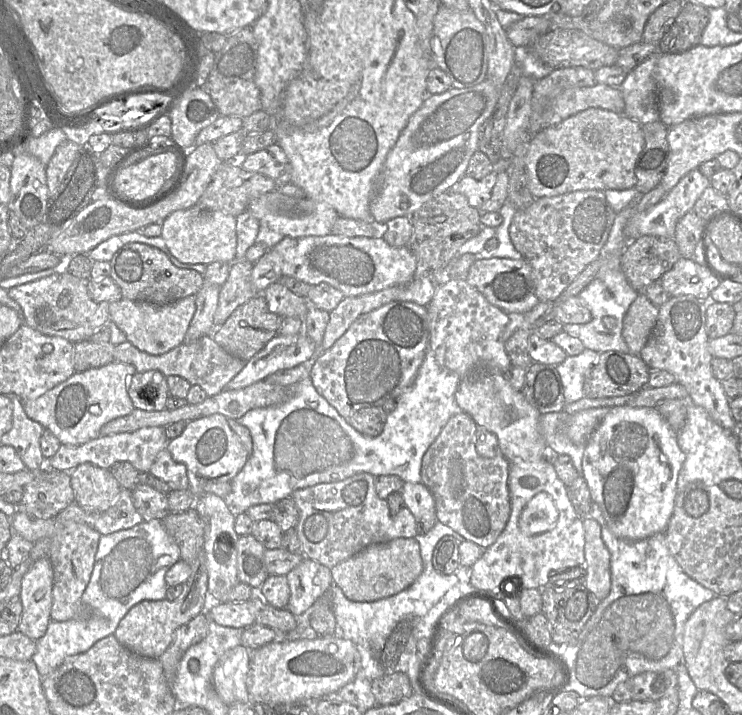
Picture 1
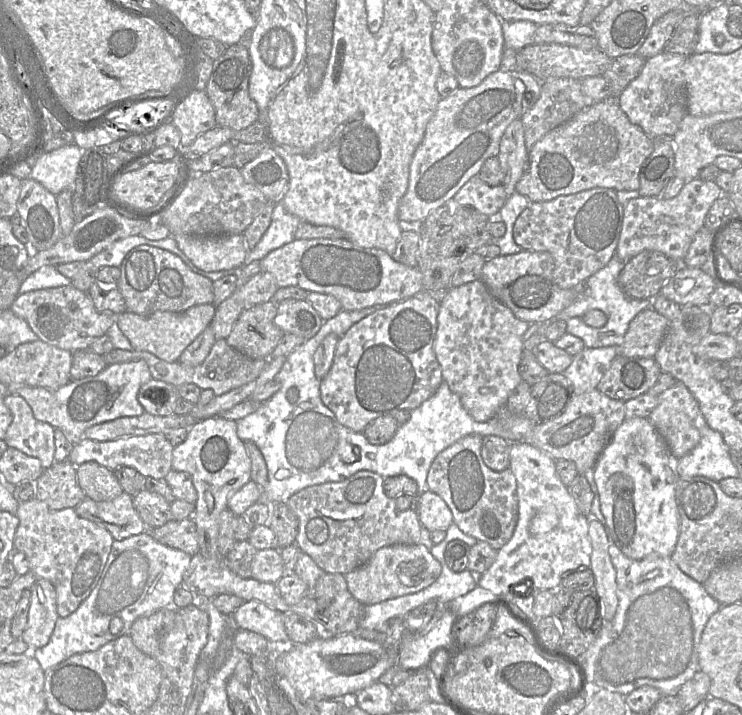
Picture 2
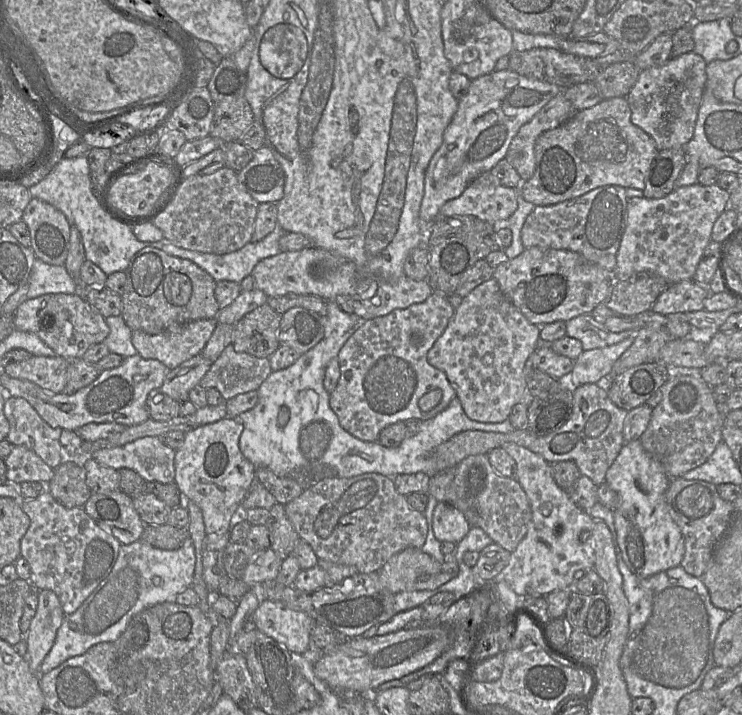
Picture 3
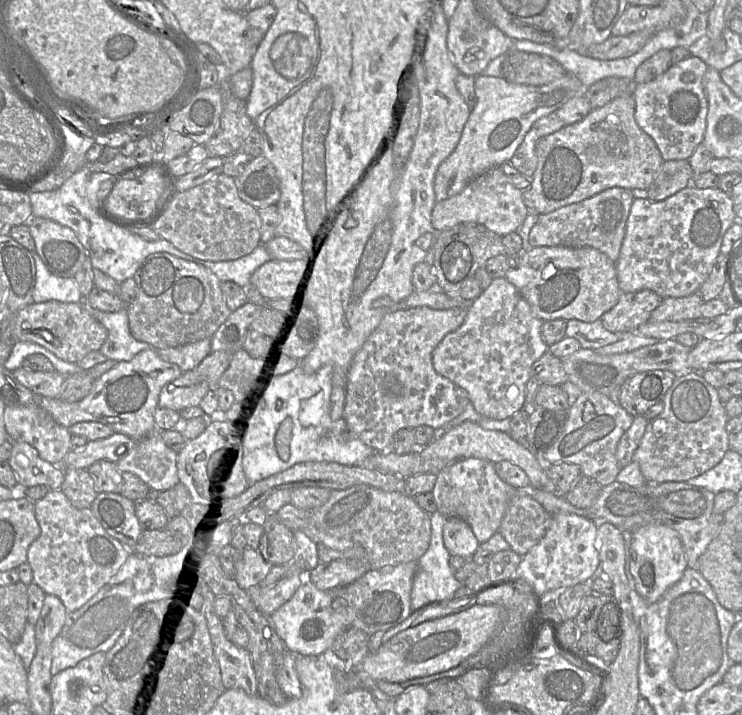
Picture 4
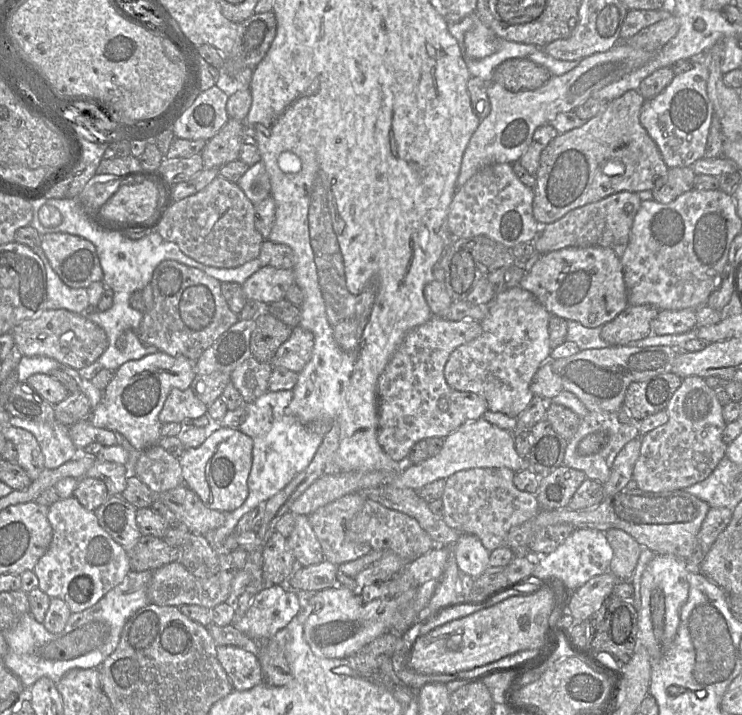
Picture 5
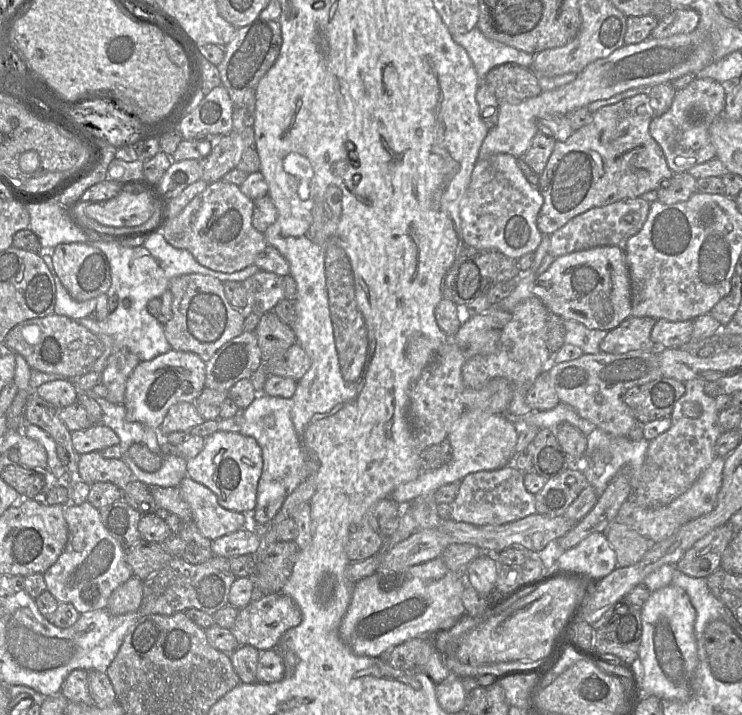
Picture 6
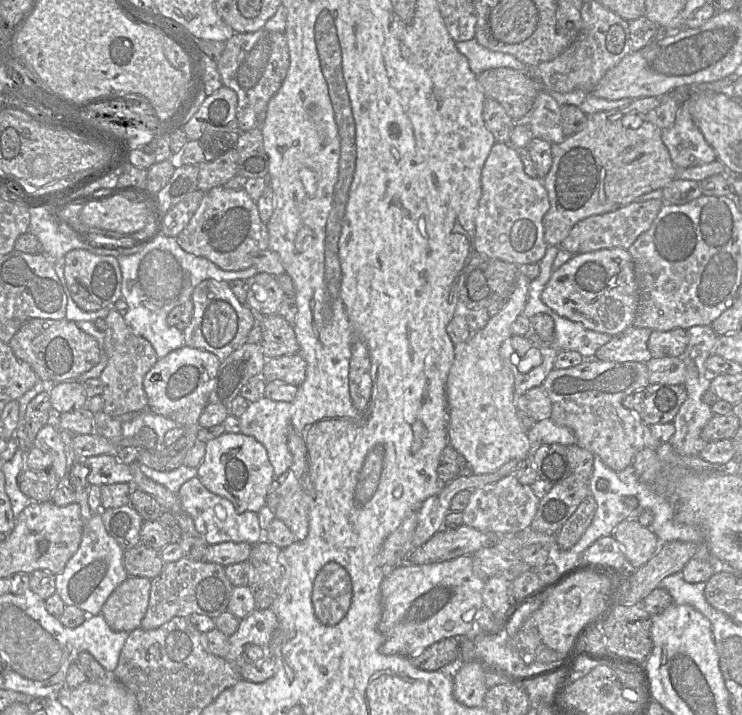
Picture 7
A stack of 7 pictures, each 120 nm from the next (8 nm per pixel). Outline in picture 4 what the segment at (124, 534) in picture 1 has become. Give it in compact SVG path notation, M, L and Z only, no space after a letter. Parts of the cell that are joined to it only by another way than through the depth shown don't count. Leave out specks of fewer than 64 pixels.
M193 531L181 550L169 556L141 556L130 551L123 566L108 583L80 609L66 612L65 623L51 645L52 676L95 653L108 652L122 634L132 613L145 603L171 599L174 583L198 583L198 574L204 564L217 562L215 531Z

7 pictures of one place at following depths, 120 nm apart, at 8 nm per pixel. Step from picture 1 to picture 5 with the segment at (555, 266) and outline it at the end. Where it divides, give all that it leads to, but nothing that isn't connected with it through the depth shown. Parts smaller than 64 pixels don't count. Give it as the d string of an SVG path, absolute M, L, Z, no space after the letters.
M623 191L571 210L555 222L541 226L541 235L534 243L535 251L542 255L568 247L605 247L611 248L621 258L628 246L630 231L634 218L640 209L641 202L642 200L637 193Z

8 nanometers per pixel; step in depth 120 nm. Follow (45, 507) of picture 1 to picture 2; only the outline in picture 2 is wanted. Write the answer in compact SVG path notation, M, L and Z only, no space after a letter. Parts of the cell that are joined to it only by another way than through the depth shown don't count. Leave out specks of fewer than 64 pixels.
M68 460L54 462L53 465L44 469L35 481L35 498L43 501L51 510L75 508L86 496L77 480L77 467Z

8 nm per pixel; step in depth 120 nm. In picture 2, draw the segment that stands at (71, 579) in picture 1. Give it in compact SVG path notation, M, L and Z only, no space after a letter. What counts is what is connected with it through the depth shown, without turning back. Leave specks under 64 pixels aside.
M36 498L19 503L16 516L19 519L19 525L14 535L15 551L23 552L27 556L30 571L35 574L37 579L43 578L52 583L56 590L59 617L69 616L96 586L111 551L114 538L106 528L79 517L74 508L51 510L46 503Z

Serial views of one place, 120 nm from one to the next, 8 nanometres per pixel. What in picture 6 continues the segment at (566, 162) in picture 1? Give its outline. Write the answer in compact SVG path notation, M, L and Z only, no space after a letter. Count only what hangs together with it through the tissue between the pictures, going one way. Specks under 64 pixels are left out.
M647 93L625 98L615 104L599 108L589 123L574 131L567 140L556 141L544 171L539 175L539 191L543 205L537 217L542 235L551 235L573 217L595 207L640 197L666 183L674 172L669 168L663 150L650 134L654 113Z

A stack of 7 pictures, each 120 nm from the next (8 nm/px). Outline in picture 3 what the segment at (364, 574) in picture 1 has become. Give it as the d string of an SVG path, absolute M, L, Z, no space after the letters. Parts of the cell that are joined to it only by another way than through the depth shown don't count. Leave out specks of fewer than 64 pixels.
M406 548L379 569L382 585L393 594L404 591L434 590L459 573L456 561L438 562L418 548Z

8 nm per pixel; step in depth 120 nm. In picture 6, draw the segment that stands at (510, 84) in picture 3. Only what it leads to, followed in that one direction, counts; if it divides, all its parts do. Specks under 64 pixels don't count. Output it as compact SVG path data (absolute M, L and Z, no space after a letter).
M692 31L690 33L683 33L683 34L676 34L670 37L666 37L666 38L661 38L661 39L657 39L657 38L648 38L647 40L644 40L640 43L637 44L631 44L631 45L623 45L621 48L615 50L611 55L609 55L607 58L602 58L602 59L598 59L592 63L590 63L582 72L580 72L579 74L577 74L577 77L574 81L570 82L569 84L554 89L554 90L549 90L549 91L543 91L541 92L538 96L532 97L532 98L528 98L524 101L521 101L520 103L517 104L511 104L511 103L507 103L507 102L501 102L499 104L499 112L498 112L498 120L497 123L494 127L490 128L481 147L479 150L479 160L481 158L487 158L493 154L497 154L497 153L505 153L505 154L510 154L516 158L521 158L526 151L528 150L528 148L530 147L531 141L534 138L534 136L538 133L539 131L539 121L545 117L548 117L550 115L554 115L554 114L564 114L567 115L568 113L582 108L582 107L586 107L587 105L589 105L590 103L597 101L597 100L604 100L604 99L609 99L617 94L620 94L622 92L625 92L627 90L633 89L633 88L638 88L638 87L651 87L657 84L661 84L661 83L671 83L672 81L676 80L677 78L680 78L686 74L696 74L697 72L701 71L702 69L704 69L708 64L710 64L713 61L713 44L709 38L709 36L707 34L702 34L700 32L697 31Z

